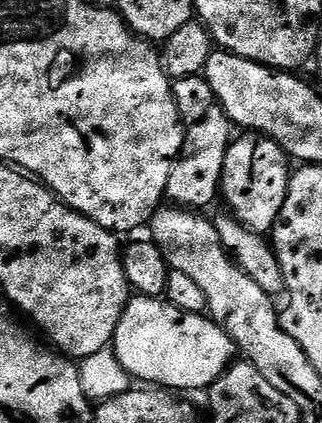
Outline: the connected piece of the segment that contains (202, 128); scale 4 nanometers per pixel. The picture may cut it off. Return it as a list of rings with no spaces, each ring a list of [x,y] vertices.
[[[216,107],[204,115],[194,125],[186,130],[186,142],[182,145],[182,155],[178,158],[170,182],[166,188],[166,197],[175,206],[185,207],[195,211],[205,210],[205,205],[214,201],[214,196],[219,196],[222,187],[222,172],[224,159],[230,150],[232,140],[232,124],[228,115],[221,107]]]

